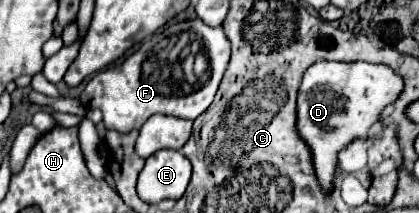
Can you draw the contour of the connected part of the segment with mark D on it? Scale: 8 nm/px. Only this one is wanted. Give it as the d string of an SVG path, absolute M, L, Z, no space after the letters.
M320 62L304 72L296 100L296 132L310 148L322 194L330 194L334 188L340 150L354 140L368 140L368 130L380 122L384 108L394 104L402 90L402 76L386 64Z

